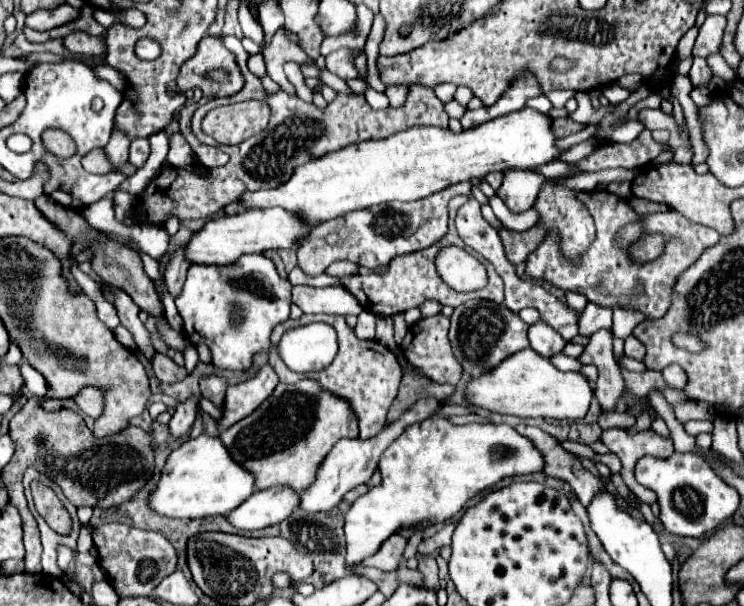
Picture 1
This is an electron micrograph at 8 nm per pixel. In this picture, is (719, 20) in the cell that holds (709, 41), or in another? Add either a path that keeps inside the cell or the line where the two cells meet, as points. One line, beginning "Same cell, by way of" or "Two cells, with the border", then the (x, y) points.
Same cell, by way of (710, 30)

